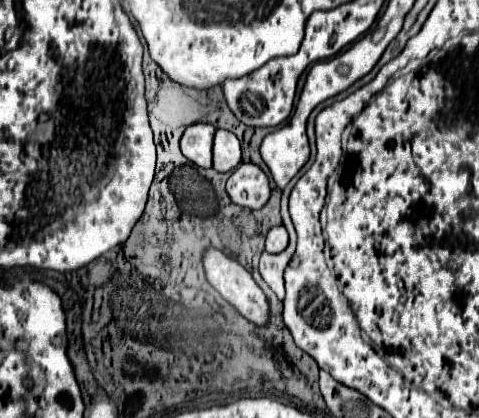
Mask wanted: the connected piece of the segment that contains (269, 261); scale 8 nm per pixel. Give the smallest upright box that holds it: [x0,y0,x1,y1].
[259,231,295,299]

